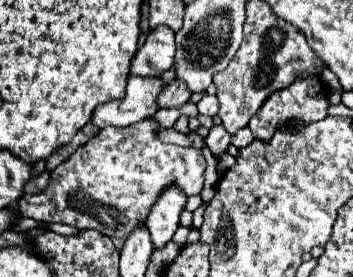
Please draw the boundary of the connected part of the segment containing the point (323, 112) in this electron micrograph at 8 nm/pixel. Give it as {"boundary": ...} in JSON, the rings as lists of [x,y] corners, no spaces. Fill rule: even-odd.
{"boundary":[[[309,76],[309,78],[299,78],[297,82],[293,82],[291,86],[273,92],[273,96],[269,96],[269,100],[259,108],[259,112],[251,118],[249,122],[249,130],[253,132],[253,136],[257,140],[269,142],[273,138],[273,134],[281,128],[281,126],[305,126],[309,122],[317,122],[323,120],[327,116],[327,108],[329,108],[329,100],[327,100],[327,90],[321,86],[317,76]]]}

